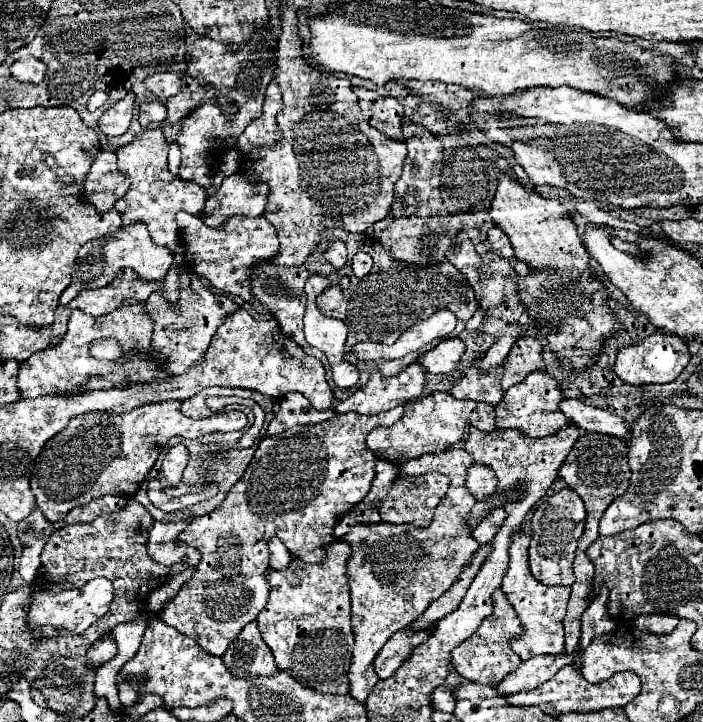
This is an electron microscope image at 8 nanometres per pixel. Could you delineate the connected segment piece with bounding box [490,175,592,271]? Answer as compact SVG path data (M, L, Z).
M500 175L498 189L490 205L492 221L508 235L514 253L520 261L524 261L532 269L554 269L554 271L570 271L570 269L590 269L590 255L584 251L584 245L576 233L576 225L570 217L570 211L554 199L546 199L526 187L522 187L514 177Z

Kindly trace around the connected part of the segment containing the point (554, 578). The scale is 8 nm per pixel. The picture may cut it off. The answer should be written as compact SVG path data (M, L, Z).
M570 487L556 491L550 499L538 505L532 517L532 541L530 541L528 553L530 553L530 571L540 583L544 585L574 583L572 561L574 561L578 539L584 533L584 519L586 519L584 503Z

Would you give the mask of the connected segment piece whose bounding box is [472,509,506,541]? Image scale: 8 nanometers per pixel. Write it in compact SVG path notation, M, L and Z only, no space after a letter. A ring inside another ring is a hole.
M492 509L492 513L472 531L472 537L476 541L490 541L492 535L496 535L496 529L500 529L500 525L504 523L506 511L504 509Z

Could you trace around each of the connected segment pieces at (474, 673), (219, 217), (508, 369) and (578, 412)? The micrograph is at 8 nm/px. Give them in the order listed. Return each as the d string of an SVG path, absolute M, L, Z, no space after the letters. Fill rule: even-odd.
M500 589L492 595L492 601L494 601L494 613L482 621L482 625L476 629L476 633L470 639L466 639L456 649L452 649L450 663L464 679L496 687L508 673L512 673L522 663L522 659L510 649L510 641L518 639L524 627Z
M236 173L224 179L216 195L206 199L206 207L200 217L208 227L222 229L234 215L262 215L266 199L266 185L260 183L254 173Z
M520 337L506 361L504 361L504 377L502 377L502 389L510 389L512 385L524 381L524 377L528 373L532 373L534 369L546 369L544 361L542 361L542 343L532 339L532 337Z
M568 397L560 403L560 411L568 417L570 423L580 425L580 429L584 431L612 435L616 439L630 441L630 425L610 411L602 411L592 405L584 405L582 401L568 399Z

